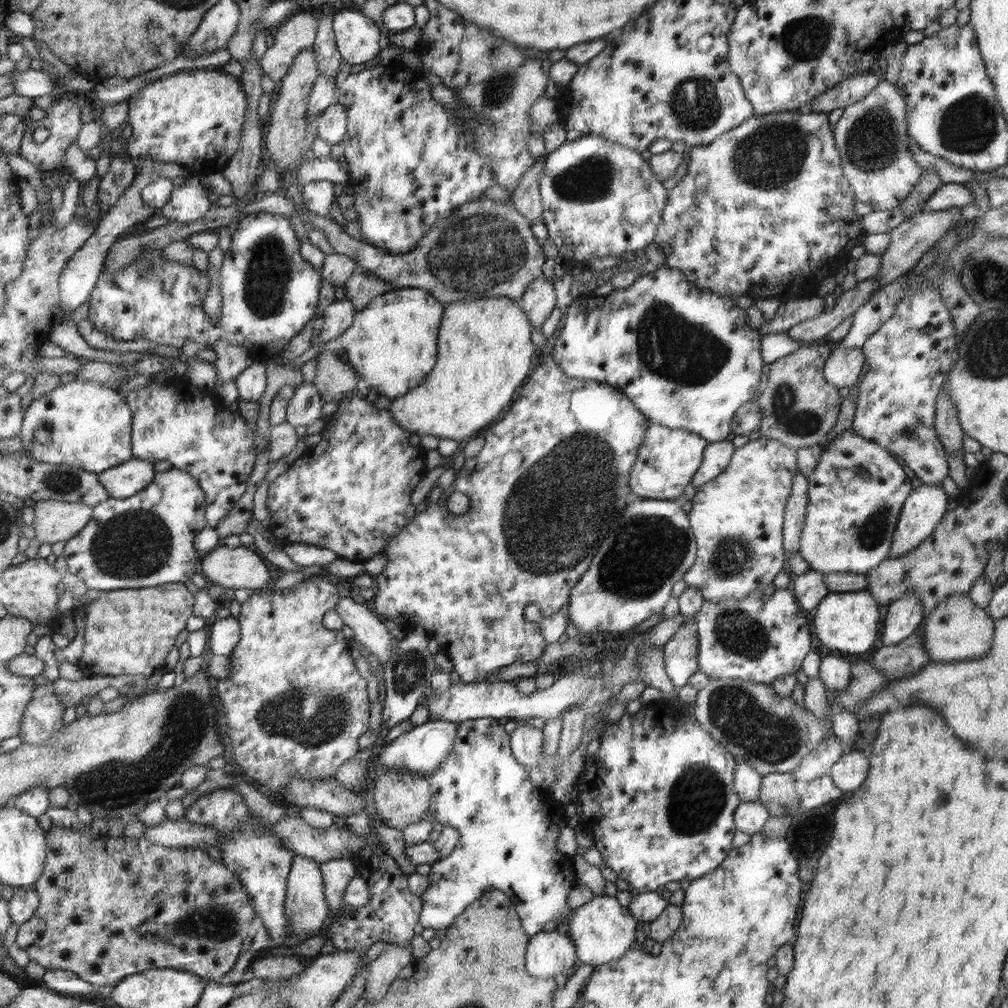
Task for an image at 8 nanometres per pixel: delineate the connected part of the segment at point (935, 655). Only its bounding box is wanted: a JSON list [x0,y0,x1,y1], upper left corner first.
[919,594,995,663]

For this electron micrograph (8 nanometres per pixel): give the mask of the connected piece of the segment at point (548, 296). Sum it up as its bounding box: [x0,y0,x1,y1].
[518,278,557,326]

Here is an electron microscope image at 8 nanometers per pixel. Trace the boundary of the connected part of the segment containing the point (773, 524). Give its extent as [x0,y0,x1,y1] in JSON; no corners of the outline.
[683,436,798,602]

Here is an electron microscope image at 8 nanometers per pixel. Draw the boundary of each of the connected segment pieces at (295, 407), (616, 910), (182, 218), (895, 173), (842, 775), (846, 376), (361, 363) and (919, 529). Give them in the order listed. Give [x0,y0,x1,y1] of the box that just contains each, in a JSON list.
[[286,383,326,428],[568,895,640,968],[158,177,210,222],[835,79,923,211],[829,750,870,792],[823,346,864,388],[327,288,444,399],[888,483,951,557]]

